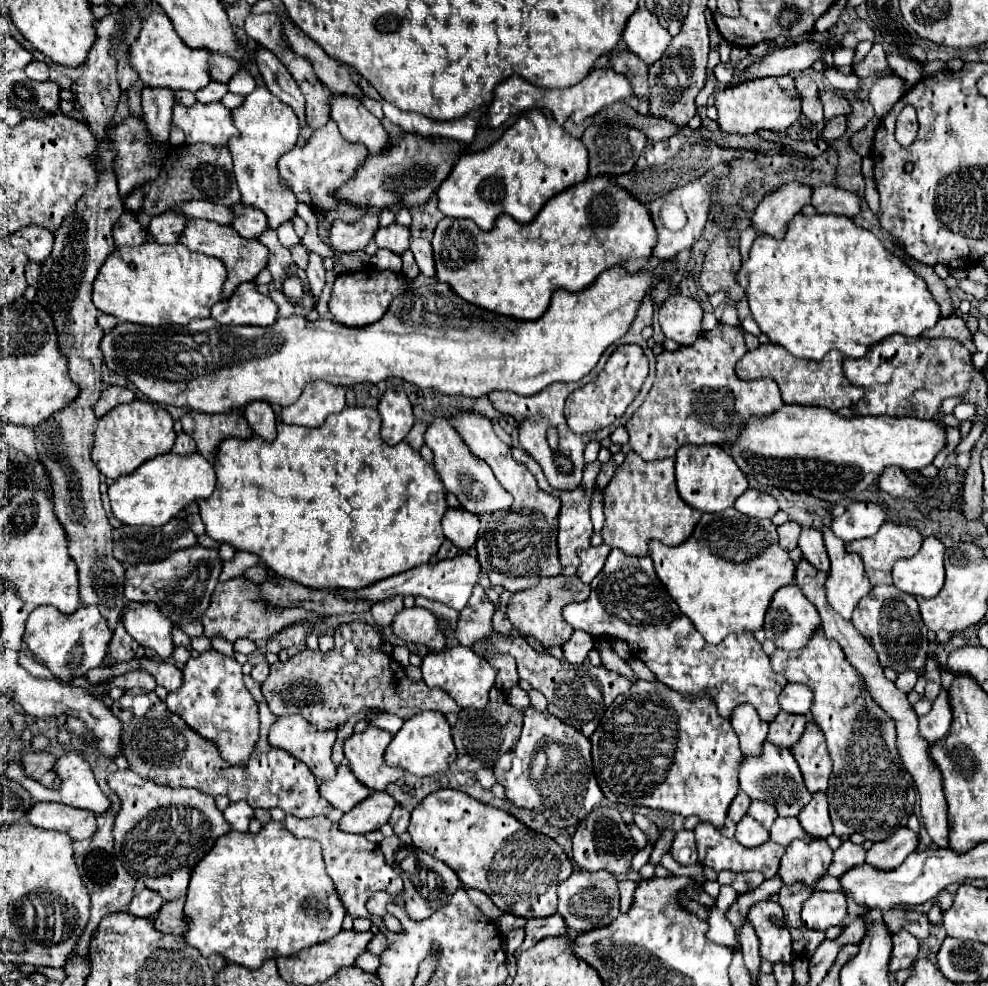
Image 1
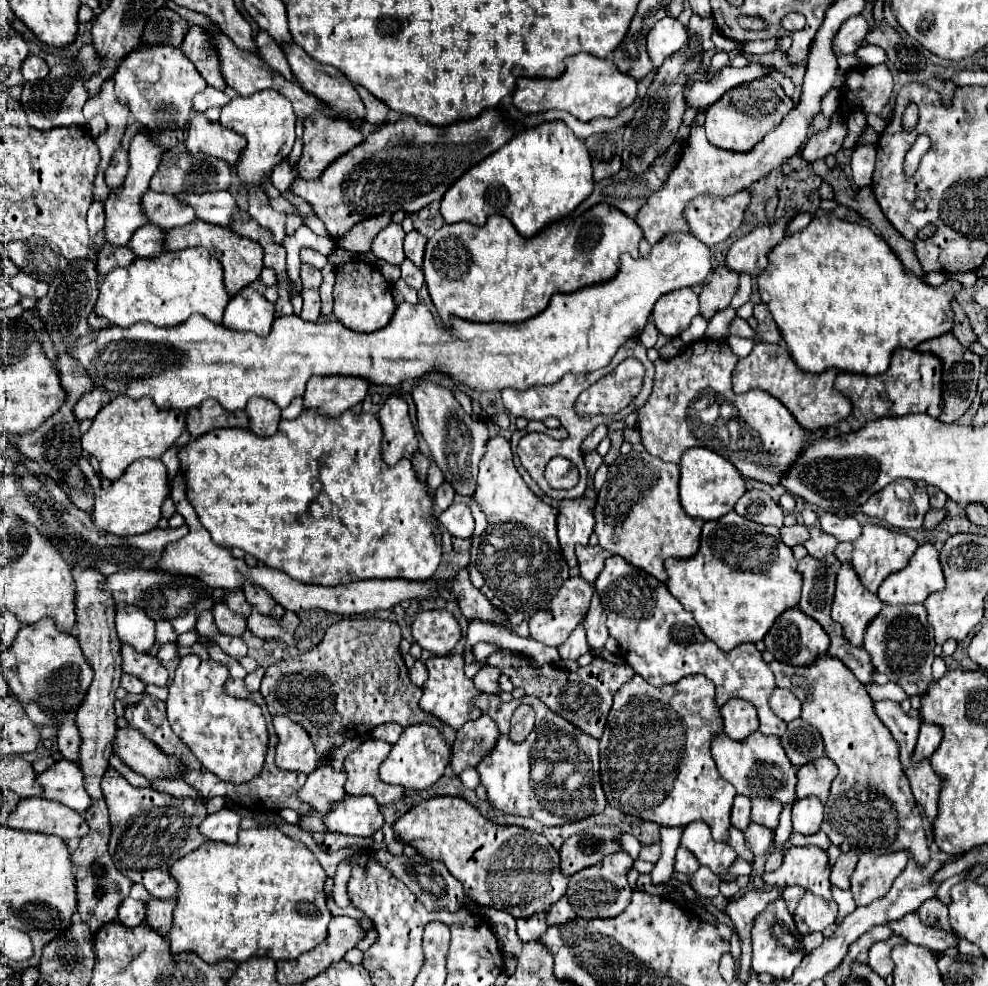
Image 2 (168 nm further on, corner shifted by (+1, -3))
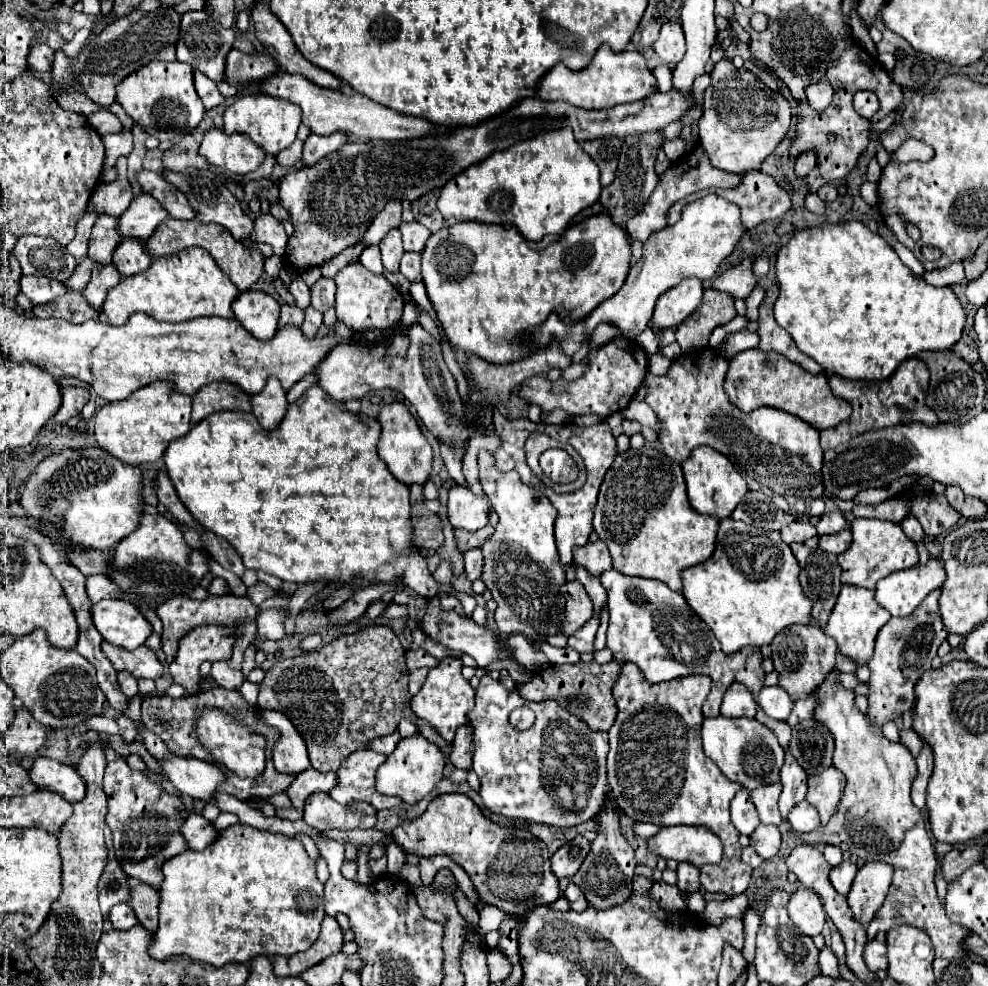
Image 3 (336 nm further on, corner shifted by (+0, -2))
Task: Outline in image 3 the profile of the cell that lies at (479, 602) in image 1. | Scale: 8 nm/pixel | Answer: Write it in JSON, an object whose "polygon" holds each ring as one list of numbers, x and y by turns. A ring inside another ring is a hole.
{"polygon":[[473,548,465,554,465,576,473,582,481,574,481,564,483,564,483,554,481,548]]}

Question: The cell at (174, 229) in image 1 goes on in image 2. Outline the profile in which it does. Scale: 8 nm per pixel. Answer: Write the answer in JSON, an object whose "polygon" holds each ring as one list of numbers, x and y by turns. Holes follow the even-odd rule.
{"polygon":[[142,225,136,229,132,239,128,241,128,247,134,251,140,259,150,259,162,253,162,229,154,225]]}

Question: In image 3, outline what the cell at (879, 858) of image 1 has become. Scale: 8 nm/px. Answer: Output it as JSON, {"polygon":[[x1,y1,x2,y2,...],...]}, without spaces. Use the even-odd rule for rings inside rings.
{"polygon":[[865,862,859,868,847,900,851,912,863,926,871,922,871,918,883,904,887,890,891,886,891,878,893,878,891,864,885,862]]}

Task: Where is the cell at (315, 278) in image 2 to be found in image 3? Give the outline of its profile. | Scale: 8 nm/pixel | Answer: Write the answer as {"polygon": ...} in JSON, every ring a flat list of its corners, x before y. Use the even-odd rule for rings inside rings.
{"polygon":[[319,278,311,286,311,306,325,312,335,304,335,282,333,278]]}

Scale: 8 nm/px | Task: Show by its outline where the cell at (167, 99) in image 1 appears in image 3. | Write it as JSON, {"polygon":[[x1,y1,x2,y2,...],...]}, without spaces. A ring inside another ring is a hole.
{"polygon":[[101,214,93,226,91,238,89,238,89,256,91,260,99,264,109,264,113,258,115,248,121,244,123,236,117,232,119,218]]}

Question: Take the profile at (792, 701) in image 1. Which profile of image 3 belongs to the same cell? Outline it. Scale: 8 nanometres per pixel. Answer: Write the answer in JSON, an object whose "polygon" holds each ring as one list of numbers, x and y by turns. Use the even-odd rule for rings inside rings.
{"polygon":[[765,686,759,694,759,706,765,710,767,716,777,720,787,720,793,710,791,696,781,686]]}

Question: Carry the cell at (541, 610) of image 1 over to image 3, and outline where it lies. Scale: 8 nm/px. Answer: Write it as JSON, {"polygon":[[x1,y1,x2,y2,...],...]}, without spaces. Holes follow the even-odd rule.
{"polygon":[[577,580,563,584,561,594,567,600,567,608,565,608,565,618,559,632,565,636,571,636,593,616,593,602,583,590,583,584]]}

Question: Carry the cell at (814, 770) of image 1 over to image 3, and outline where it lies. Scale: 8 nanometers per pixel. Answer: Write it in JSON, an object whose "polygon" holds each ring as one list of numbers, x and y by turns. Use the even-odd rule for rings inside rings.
{"polygon":[[835,766,825,768,821,774,809,776,809,792,805,800,817,808,821,824,827,824,835,814,837,802,843,794,843,786,843,772,839,772]]}

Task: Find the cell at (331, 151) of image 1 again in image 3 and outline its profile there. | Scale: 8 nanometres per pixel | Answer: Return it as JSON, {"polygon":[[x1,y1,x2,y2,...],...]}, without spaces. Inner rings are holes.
{"polygon":[[311,132,309,138,305,140,305,148,303,148,303,158,301,158,303,166,317,164,329,152,339,150,345,142,347,142,345,132,335,132,335,134,329,134,329,136,319,136,319,134]]}

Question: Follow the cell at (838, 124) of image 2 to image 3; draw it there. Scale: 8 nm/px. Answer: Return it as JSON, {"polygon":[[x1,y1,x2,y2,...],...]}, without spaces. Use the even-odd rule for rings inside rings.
{"polygon":[[803,152,801,156,797,156,795,172,797,176,807,176,815,166,817,166,817,156,813,152]]}

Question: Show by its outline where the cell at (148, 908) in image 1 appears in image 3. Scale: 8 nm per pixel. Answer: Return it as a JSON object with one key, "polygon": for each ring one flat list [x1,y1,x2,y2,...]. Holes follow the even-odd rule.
{"polygon":[[127,902,117,904,117,906,111,910,109,920,113,922,113,926,115,926,117,930,129,930,129,928,133,928,133,926,139,922,139,920,135,918,135,912,131,910,131,906,129,906]]}

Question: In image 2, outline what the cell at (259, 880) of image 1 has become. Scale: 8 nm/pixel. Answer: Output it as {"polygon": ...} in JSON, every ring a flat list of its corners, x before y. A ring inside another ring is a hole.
{"polygon":[[256,827,256,829,240,829,238,831,238,843,228,845,228,843,216,843,216,841,206,841,202,843,202,847,198,847,196,851,184,855,182,859,178,859,178,863,174,863,170,867,170,875,172,879,176,879,178,883,178,895,176,895,176,909,174,909,174,921,172,921,172,929,168,935,170,941,170,953,182,953,182,951,192,951,196,953,202,961,206,963,216,963,222,959,230,959,234,963,242,963,250,957,270,957,274,961,280,959,298,959,302,953,314,949,316,945,320,945,326,939,326,927,330,921,330,911,326,907,324,901,324,881,326,881,326,873,320,867,318,859,314,857,314,853,300,841,292,841,290,837,286,837,282,831,278,829,264,829,264,827]]}

